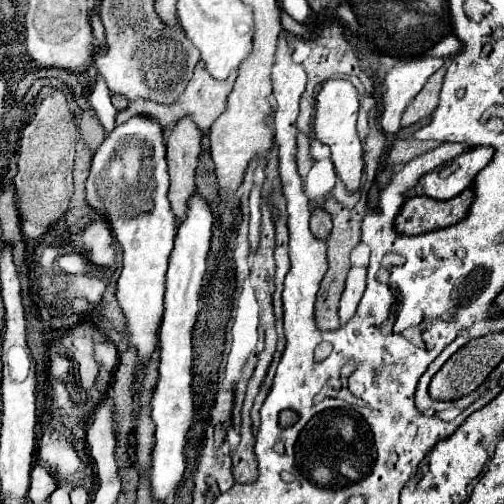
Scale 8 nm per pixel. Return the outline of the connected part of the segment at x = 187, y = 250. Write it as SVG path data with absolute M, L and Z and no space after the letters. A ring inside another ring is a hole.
M192 195L188 215L178 227L174 251L166 273L166 297L164 297L164 319L160 325L160 379L152 397L152 419L156 423L156 447L152 451L152 469L148 473L152 483L154 499L168 503L178 489L184 475L184 445L186 433L192 425L192 327L198 315L198 293L206 271L206 257L212 235L212 211L200 195Z

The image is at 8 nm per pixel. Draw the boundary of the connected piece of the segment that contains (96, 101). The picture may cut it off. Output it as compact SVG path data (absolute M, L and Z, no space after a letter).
M102 77L94 83L92 95L90 95L90 105L96 111L96 117L100 119L102 127L104 127L104 133L108 135L116 127L116 113L118 111L114 109L112 101L110 101L108 87L104 87L104 79Z

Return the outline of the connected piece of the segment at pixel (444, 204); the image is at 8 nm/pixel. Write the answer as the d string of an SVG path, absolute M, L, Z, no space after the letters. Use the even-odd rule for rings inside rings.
M470 187L448 201L436 201L426 195L410 197L396 217L396 231L404 235L418 235L456 225L468 215L472 201L474 189Z

